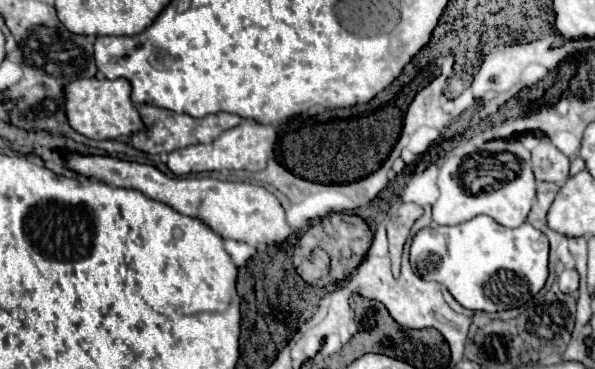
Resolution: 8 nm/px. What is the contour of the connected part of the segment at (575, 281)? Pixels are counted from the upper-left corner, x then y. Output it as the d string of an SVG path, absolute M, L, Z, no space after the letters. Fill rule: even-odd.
M563 270L559 276L559 290L565 294L575 294L579 288L579 274L575 270Z

